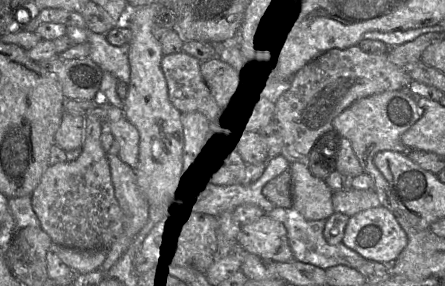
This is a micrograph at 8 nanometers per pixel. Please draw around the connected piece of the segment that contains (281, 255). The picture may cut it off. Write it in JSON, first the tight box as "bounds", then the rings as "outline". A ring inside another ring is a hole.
{"bounds":[238,214,294,263],"outline":[[[264,214],[250,224],[242,225],[238,242],[243,251],[265,260],[277,263],[294,260],[286,226],[269,214]]]}

